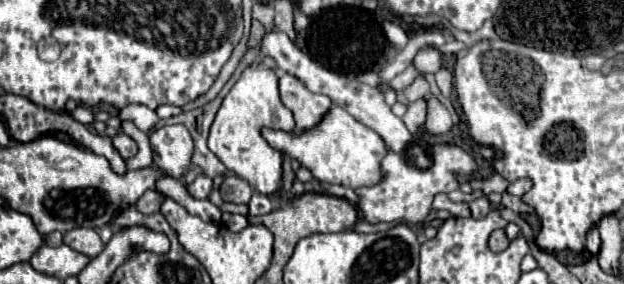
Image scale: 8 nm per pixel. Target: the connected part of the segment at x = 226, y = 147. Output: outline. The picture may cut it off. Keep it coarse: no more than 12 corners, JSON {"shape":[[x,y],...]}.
{"shape":[[249,66],[225,96],[209,150],[279,200],[283,152],[261,130],[297,132],[273,66]]}

